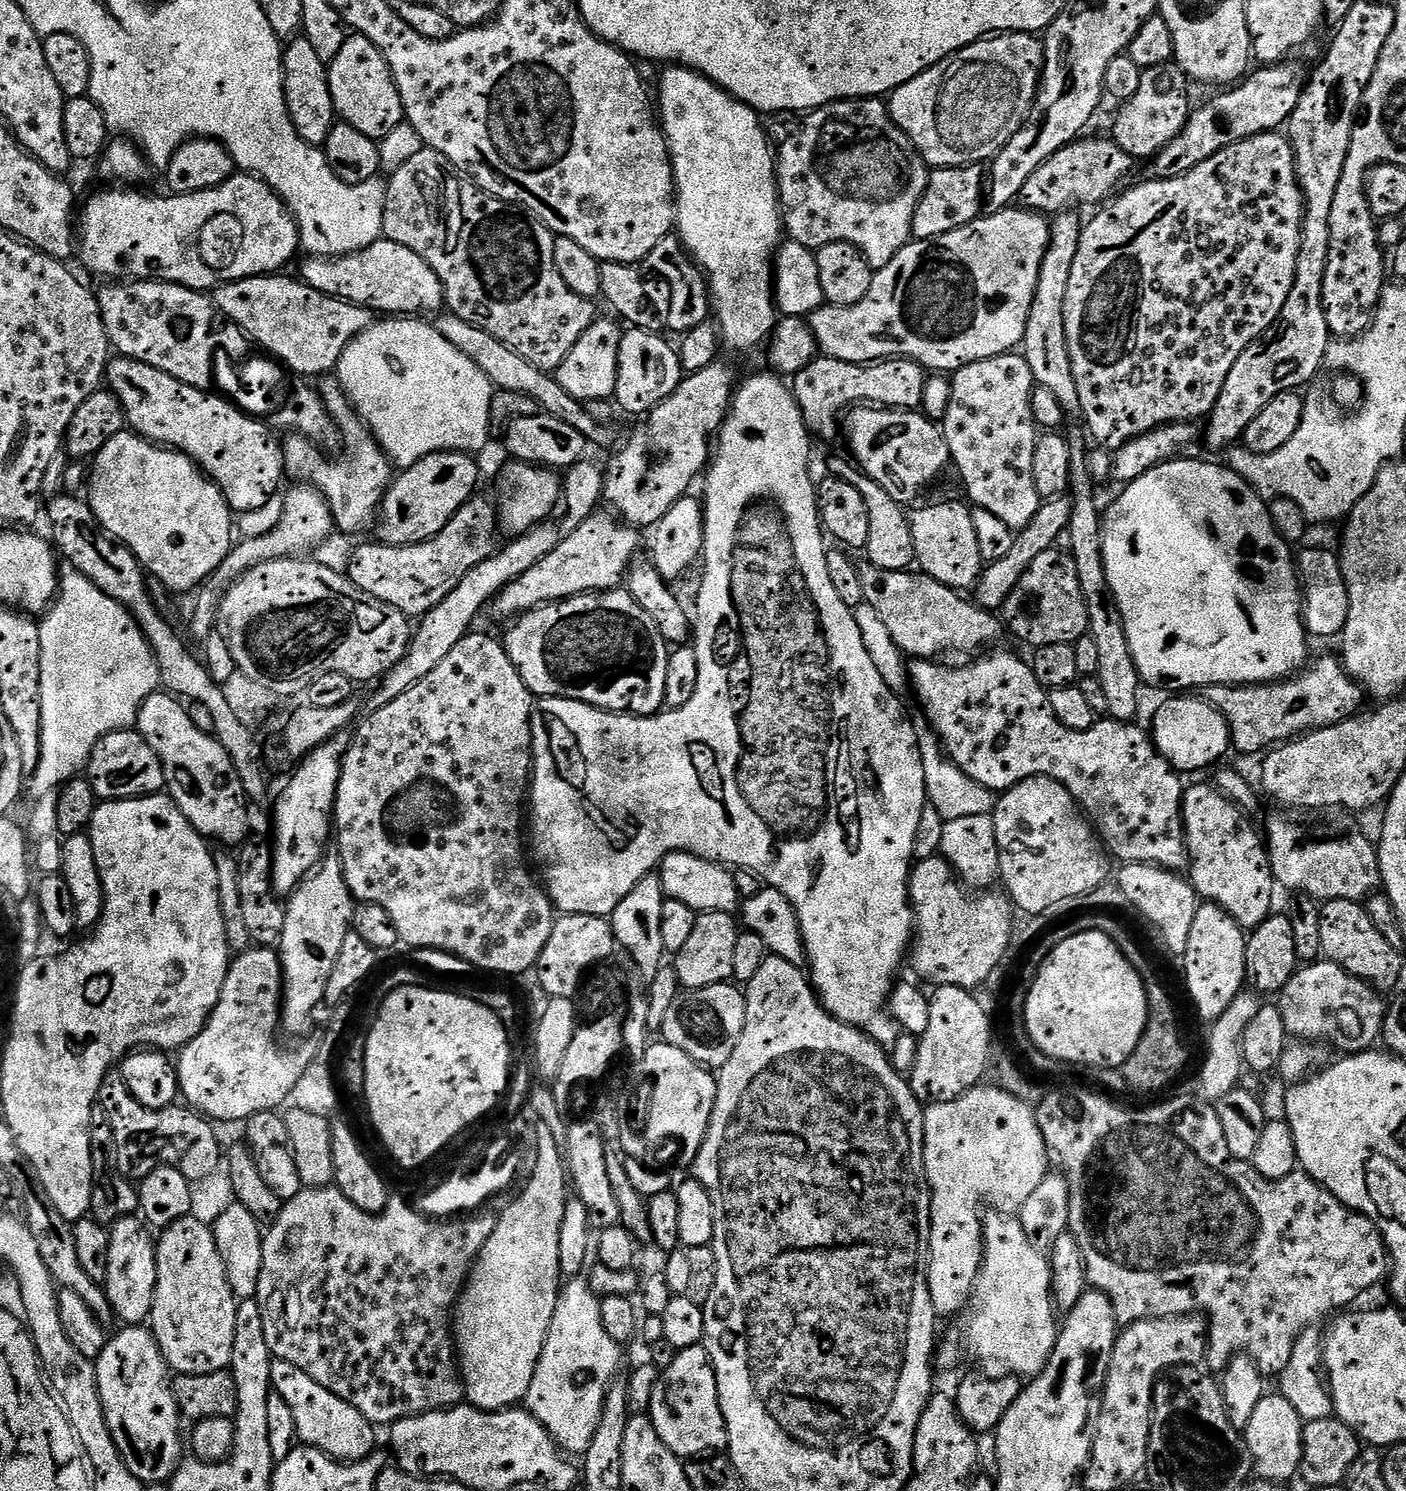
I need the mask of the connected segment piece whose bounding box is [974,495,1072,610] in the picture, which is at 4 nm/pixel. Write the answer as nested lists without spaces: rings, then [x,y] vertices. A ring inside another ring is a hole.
[[[1067,495],[1043,501],[1038,514],[1034,514],[1034,518],[1030,518],[1030,526],[1019,529],[1015,533],[1016,541],[1001,554],[1000,560],[994,561],[989,568],[987,565],[981,571],[980,579],[977,580],[974,589],[975,603],[989,610],[1003,609],[1006,598],[1010,598],[1010,590],[1014,590],[1014,586],[1018,586],[1018,578],[1022,578],[1022,574],[1026,574],[1030,562],[1034,562],[1034,558],[1038,558],[1038,554],[1056,547],[1058,534],[1068,528],[1071,513],[1072,501]]]

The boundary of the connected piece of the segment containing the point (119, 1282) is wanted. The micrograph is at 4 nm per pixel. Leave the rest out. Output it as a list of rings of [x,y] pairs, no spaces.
[[[139,1215],[127,1216],[111,1225],[109,1236],[109,1262],[105,1280],[102,1283],[105,1294],[112,1307],[113,1317],[124,1326],[140,1326],[152,1315],[156,1297],[156,1240],[149,1225]]]

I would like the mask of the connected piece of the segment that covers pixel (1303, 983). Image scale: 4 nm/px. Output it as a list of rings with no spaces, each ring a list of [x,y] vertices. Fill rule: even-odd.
[[[1321,958],[1297,967],[1278,994],[1278,1007],[1289,1037],[1297,1041],[1315,1040],[1340,1054],[1369,1051],[1384,1030],[1385,997],[1333,960]]]

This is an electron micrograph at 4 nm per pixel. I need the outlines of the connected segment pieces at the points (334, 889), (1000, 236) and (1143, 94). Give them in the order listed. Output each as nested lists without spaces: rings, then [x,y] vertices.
[[[336,854],[325,855],[287,897],[284,909],[286,922],[278,945],[282,981],[278,1024],[290,1035],[306,1031],[316,1007],[324,1004],[326,982],[330,982],[334,962],[338,962],[342,941],[352,931],[352,915],[356,906],[357,901],[352,899],[350,886],[346,886],[342,862]]]
[[[1013,206],[1005,208],[1003,212],[981,215],[974,222],[970,222],[958,230],[950,230],[950,234],[942,234],[938,238],[929,240],[912,240],[902,250],[898,250],[898,254],[894,254],[894,258],[885,268],[879,269],[873,275],[870,290],[866,290],[866,298],[862,298],[862,302],[854,302],[850,306],[825,303],[823,307],[812,311],[811,315],[807,317],[807,321],[808,325],[812,327],[816,347],[823,355],[851,364],[875,364],[878,360],[895,360],[897,358],[915,360],[925,370],[931,370],[936,374],[951,374],[970,362],[994,358],[1004,352],[1019,349],[1024,343],[1026,322],[1030,318],[1034,290],[1038,286],[1038,274],[1042,270],[1042,258],[1046,254],[1049,238],[1050,224],[1041,213],[1029,212],[1023,206]]]
[[[1174,62],[1171,64],[1163,64],[1162,66],[1150,66],[1143,69],[1139,73],[1140,81],[1136,84],[1136,89],[1132,92],[1132,97],[1125,102],[1120,108],[1120,113],[1116,116],[1116,121],[1112,124],[1111,139],[1122,150],[1126,150],[1126,154],[1132,156],[1133,161],[1145,162],[1151,161],[1156,153],[1166,147],[1176,135],[1186,126],[1190,115],[1190,107],[1188,108],[1188,87],[1190,81],[1188,75],[1181,70]]]

